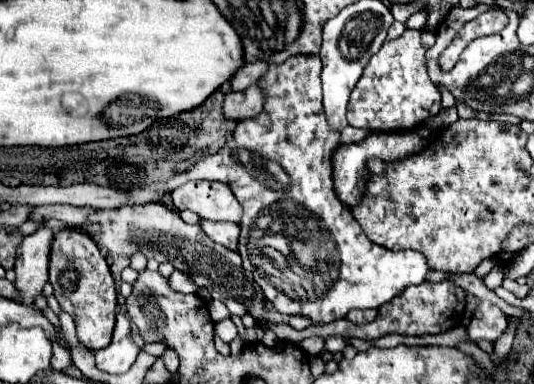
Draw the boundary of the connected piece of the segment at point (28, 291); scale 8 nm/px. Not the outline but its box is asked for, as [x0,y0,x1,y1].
[16,226,54,304]

